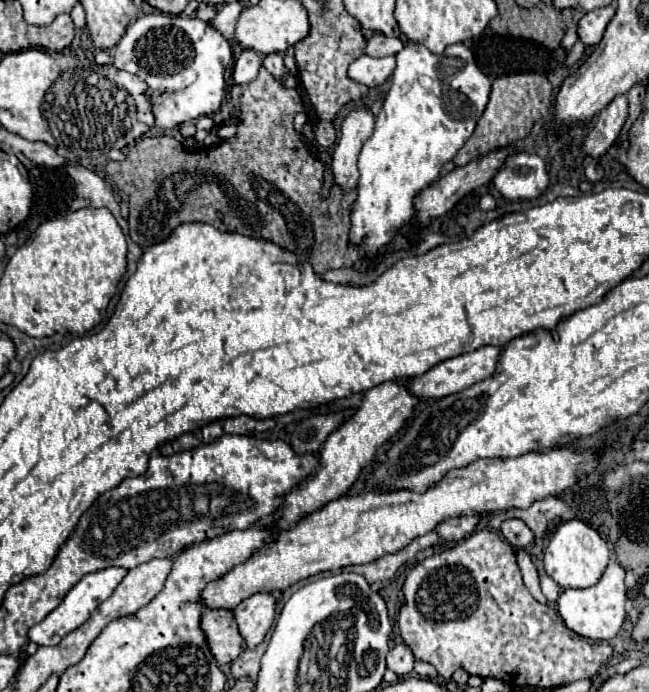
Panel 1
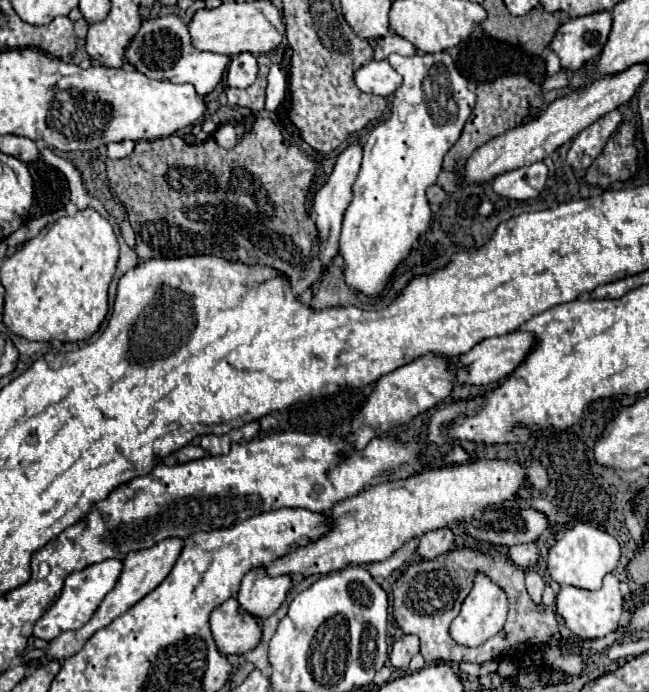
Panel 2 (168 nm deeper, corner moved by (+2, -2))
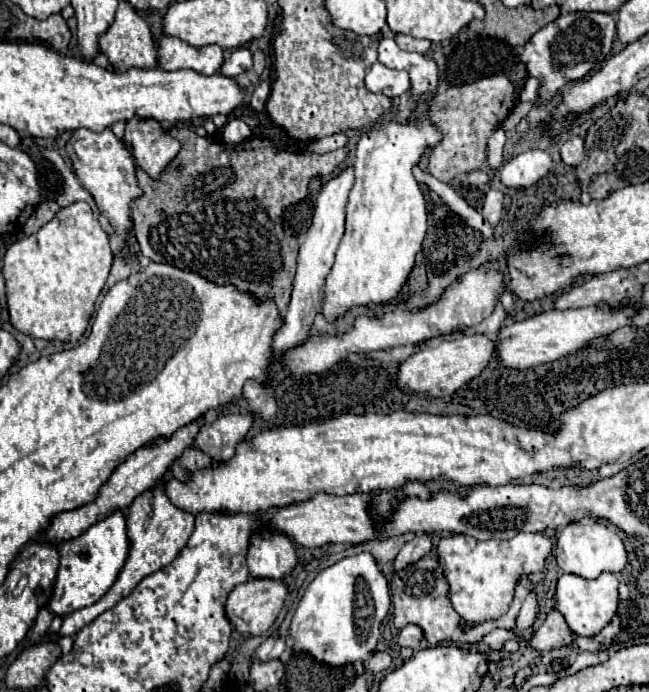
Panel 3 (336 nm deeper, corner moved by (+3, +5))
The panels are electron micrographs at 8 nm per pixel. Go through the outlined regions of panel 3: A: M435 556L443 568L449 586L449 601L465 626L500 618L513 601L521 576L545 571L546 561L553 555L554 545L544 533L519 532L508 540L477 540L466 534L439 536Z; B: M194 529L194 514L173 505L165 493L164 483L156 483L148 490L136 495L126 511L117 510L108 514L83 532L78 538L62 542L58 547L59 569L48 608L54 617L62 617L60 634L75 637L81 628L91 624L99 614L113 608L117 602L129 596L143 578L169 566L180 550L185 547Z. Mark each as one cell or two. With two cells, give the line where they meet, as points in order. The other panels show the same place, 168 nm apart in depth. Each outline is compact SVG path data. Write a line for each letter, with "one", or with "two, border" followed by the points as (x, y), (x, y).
A: one
B: two, border (126, 511), (128, 554), (113, 583), (93, 603), (75, 609), (63, 618)

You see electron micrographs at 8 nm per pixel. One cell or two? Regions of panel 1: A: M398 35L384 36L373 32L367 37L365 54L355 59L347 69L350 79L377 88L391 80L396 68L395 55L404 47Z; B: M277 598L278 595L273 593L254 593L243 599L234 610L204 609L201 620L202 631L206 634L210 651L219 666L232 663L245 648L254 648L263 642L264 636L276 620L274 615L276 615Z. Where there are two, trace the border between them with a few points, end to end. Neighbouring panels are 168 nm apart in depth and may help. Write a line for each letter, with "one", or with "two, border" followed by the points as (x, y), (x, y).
A: two, border (365, 54), (378, 57), (394, 56)
B: two, border (233, 610), (238, 630), (246, 647)

